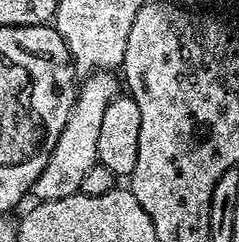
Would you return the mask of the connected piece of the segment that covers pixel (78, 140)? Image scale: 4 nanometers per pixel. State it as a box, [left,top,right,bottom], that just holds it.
[30,71,121,202]

